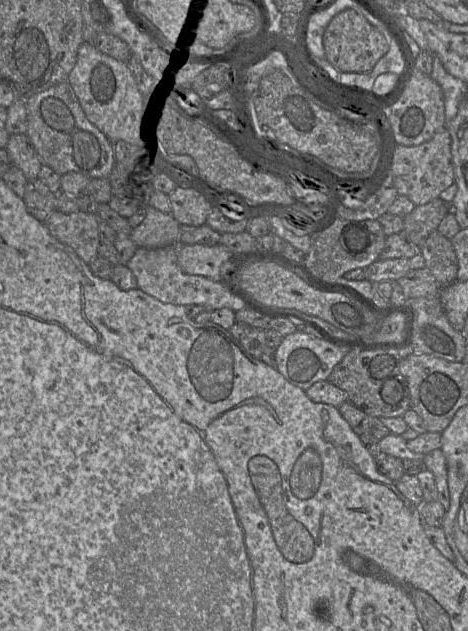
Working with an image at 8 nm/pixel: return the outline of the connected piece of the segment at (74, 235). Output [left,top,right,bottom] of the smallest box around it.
[44,211,101,263]

